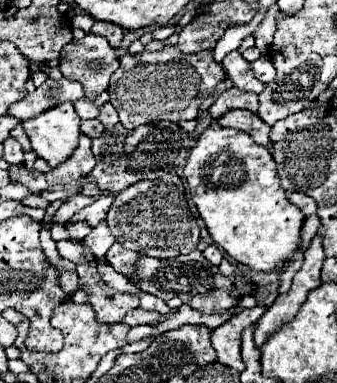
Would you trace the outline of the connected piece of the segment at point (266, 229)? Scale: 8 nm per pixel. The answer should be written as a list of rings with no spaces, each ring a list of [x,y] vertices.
[[[208,127],[192,147],[192,153],[184,165],[184,177],[188,181],[192,201],[198,207],[198,213],[204,219],[210,237],[222,251],[254,271],[272,271],[290,261],[290,257],[298,249],[304,213],[300,213],[300,209],[296,209],[288,201],[284,189],[280,187],[276,163],[266,147],[256,145],[244,131]]]

